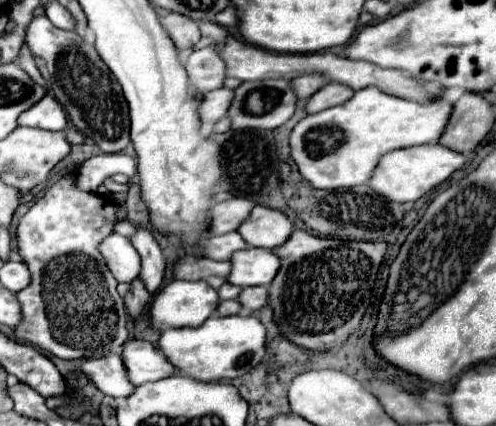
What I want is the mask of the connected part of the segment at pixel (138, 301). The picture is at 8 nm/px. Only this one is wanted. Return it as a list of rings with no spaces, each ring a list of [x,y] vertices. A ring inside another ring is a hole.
[[[141,277],[133,279],[133,283],[129,285],[129,291],[125,295],[125,307],[131,313],[131,317],[139,317],[143,307],[149,303],[149,299],[151,299],[151,293],[145,291],[145,287],[141,283]]]

